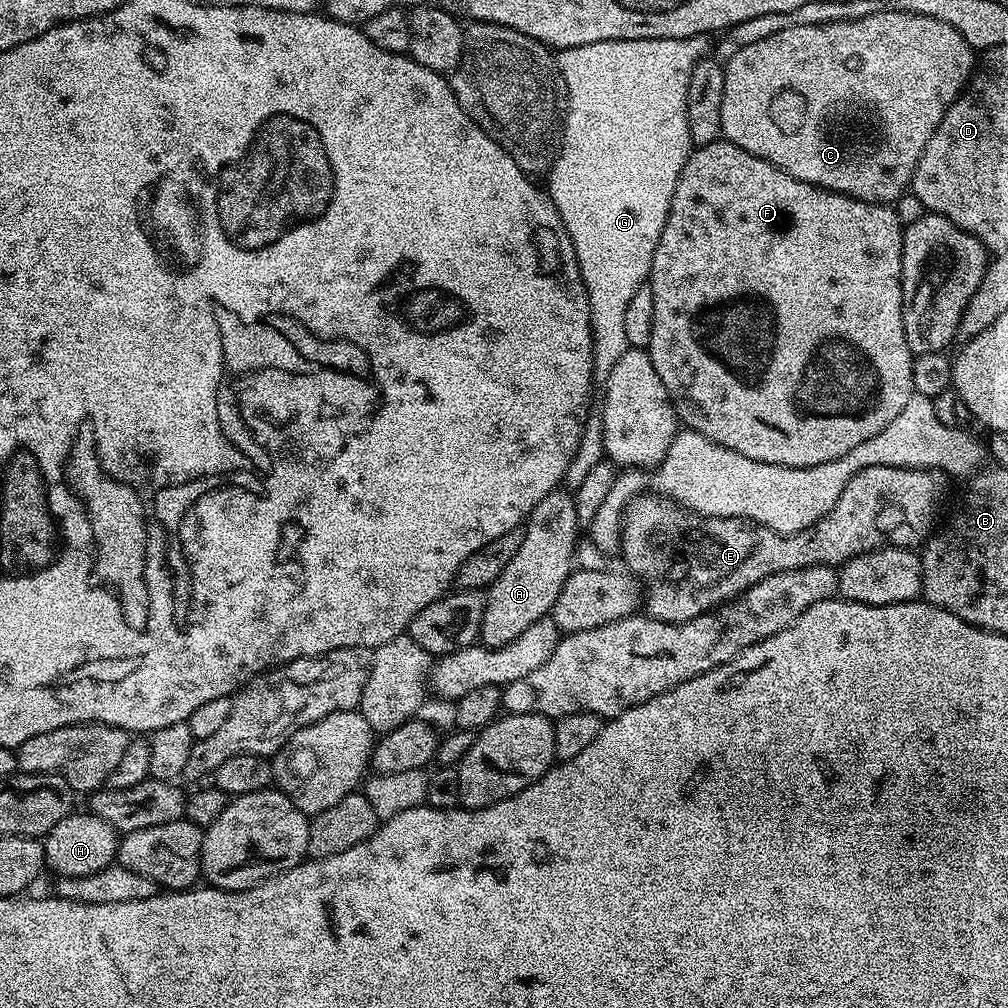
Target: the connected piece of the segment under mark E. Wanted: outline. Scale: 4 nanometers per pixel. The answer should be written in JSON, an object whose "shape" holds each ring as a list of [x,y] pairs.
{"shape":[[[863,468],[857,476],[846,482],[846,490],[838,494],[838,502],[834,502],[834,510],[830,510],[830,514],[814,522],[814,526],[801,527],[789,536],[755,524],[753,520],[689,514],[667,496],[636,496],[628,502],[624,511],[624,523],[620,525],[619,555],[624,556],[628,563],[627,571],[642,585],[642,604],[647,615],[667,624],[681,624],[728,603],[770,574],[819,564],[842,566],[850,558],[866,554],[873,548],[915,549],[923,545],[933,531],[932,515],[944,496],[944,480],[945,473],[935,468]]]}

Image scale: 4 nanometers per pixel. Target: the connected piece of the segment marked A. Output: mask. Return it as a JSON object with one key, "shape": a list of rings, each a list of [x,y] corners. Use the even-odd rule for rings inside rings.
{"shape":[[[557,490],[546,494],[546,498],[534,506],[523,525],[524,537],[522,546],[518,546],[518,554],[506,562],[506,570],[502,570],[486,589],[479,643],[486,648],[505,648],[522,634],[522,630],[534,626],[534,622],[551,613],[566,578],[574,571],[578,543],[576,531],[581,528],[571,491]]]}

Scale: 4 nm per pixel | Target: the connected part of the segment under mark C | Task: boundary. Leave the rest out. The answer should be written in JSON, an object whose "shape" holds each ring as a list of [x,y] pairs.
{"shape":[[[874,10],[869,16],[857,20],[835,20],[829,24],[791,24],[786,30],[778,30],[778,34],[770,34],[770,38],[762,38],[762,42],[754,42],[738,50],[738,54],[734,54],[734,58],[730,58],[730,62],[724,65],[720,130],[727,143],[738,145],[751,156],[768,161],[804,184],[814,184],[842,196],[853,196],[855,200],[865,200],[867,204],[888,204],[905,195],[912,182],[912,171],[916,169],[922,150],[926,150],[926,142],[930,142],[938,122],[942,122],[946,110],[964,91],[973,71],[974,49],[968,45],[966,38],[962,38],[954,26],[917,12]]]}

